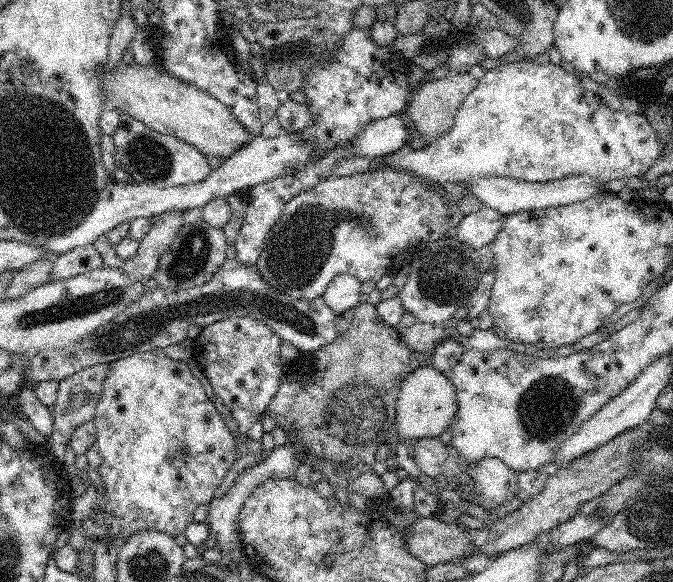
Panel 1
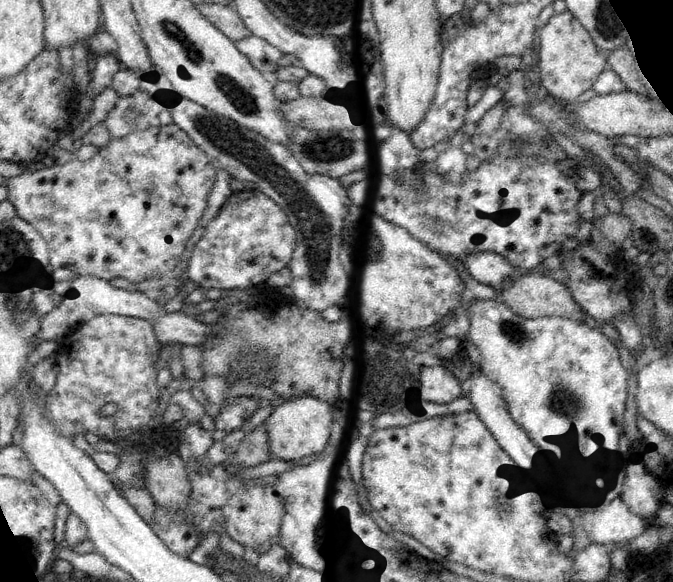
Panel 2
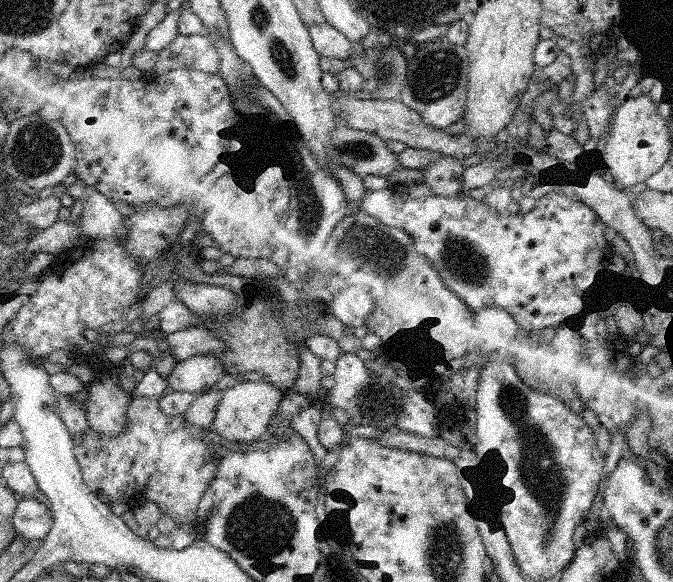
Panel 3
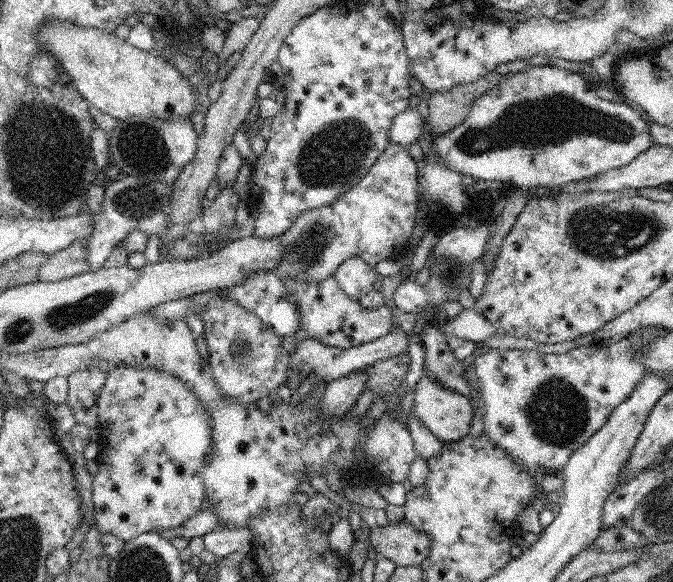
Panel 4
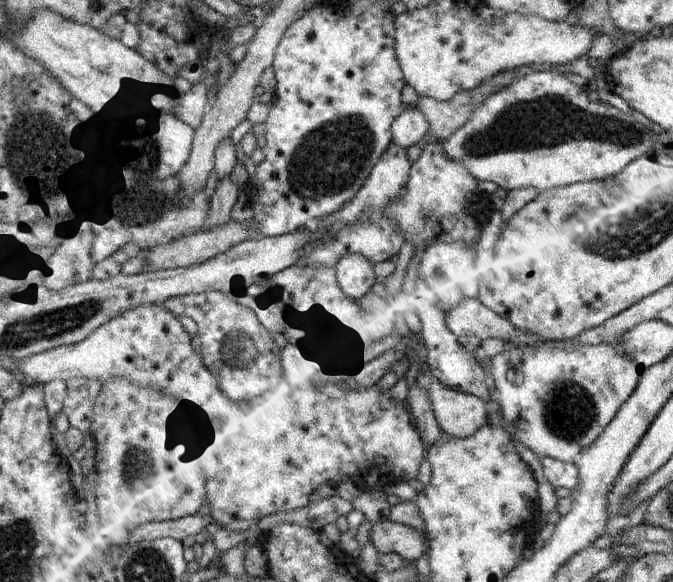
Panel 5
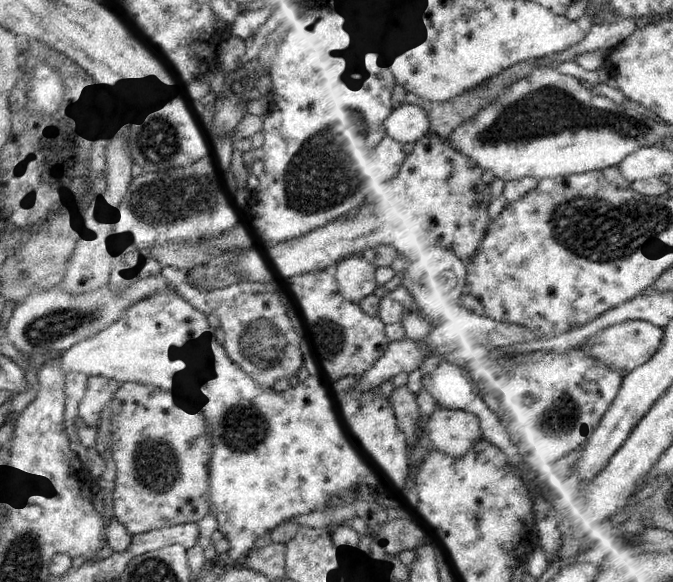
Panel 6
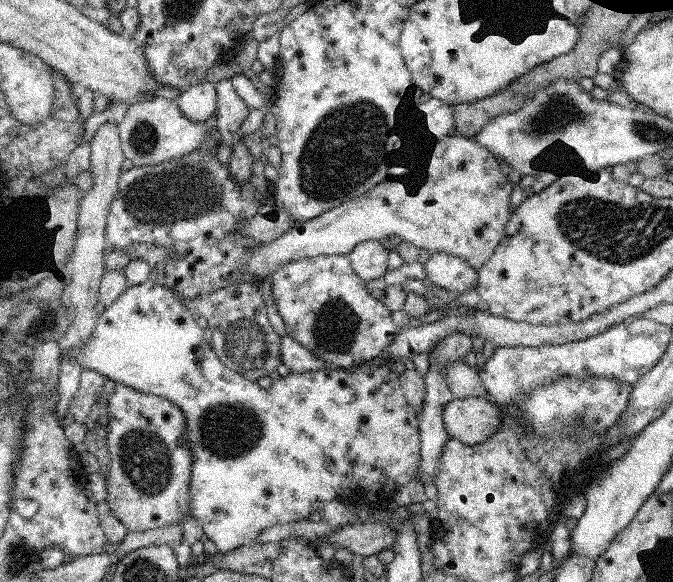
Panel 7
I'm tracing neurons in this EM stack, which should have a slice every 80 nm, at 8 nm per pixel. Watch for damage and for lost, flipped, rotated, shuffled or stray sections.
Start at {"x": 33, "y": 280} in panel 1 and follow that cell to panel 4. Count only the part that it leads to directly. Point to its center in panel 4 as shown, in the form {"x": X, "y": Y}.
{"x": 68, "y": 264}

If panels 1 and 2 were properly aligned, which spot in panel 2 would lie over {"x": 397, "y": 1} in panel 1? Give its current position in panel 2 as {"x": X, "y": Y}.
{"x": 613, "y": 209}

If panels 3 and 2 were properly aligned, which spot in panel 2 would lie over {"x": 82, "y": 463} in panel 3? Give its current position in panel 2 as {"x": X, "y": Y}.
{"x": 157, "y": 534}

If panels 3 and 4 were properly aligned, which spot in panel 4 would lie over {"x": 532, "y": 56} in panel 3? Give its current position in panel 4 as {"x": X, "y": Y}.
{"x": 141, "y": 53}

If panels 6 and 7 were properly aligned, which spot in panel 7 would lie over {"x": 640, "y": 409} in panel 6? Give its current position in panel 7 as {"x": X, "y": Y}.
{"x": 649, "y": 412}

